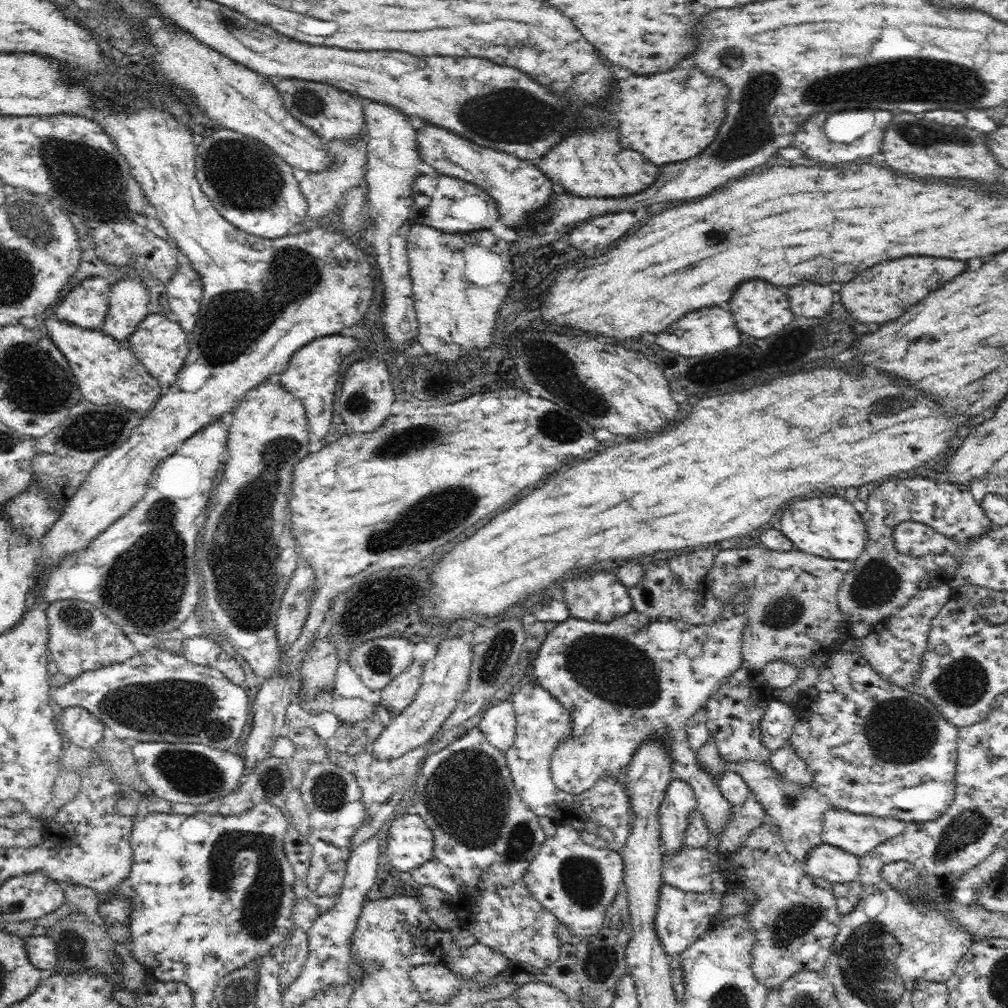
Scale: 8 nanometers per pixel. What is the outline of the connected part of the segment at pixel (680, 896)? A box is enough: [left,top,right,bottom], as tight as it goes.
[654,883,723,956]

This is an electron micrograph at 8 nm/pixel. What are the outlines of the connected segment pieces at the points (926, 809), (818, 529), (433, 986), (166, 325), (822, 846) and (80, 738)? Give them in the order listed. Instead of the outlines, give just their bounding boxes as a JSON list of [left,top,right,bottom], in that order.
[[788,650,960,823],[781,498,868,561],[410,963,459,1004],[128,311,189,394],[804,842,859,883],[60,706,104,747]]

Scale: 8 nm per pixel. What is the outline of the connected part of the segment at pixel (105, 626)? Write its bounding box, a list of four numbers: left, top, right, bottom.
[46,598,137,679]

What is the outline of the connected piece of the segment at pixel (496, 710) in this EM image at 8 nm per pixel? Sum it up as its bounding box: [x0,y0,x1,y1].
[478,700,516,752]

